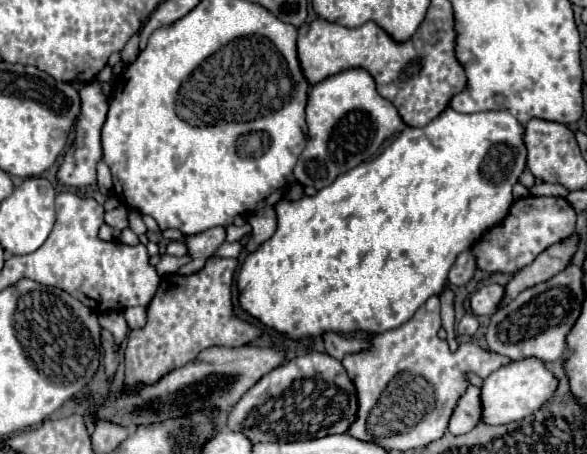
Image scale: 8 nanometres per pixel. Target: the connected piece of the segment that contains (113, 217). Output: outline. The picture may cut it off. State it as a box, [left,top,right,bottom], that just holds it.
[105,209,127,231]

